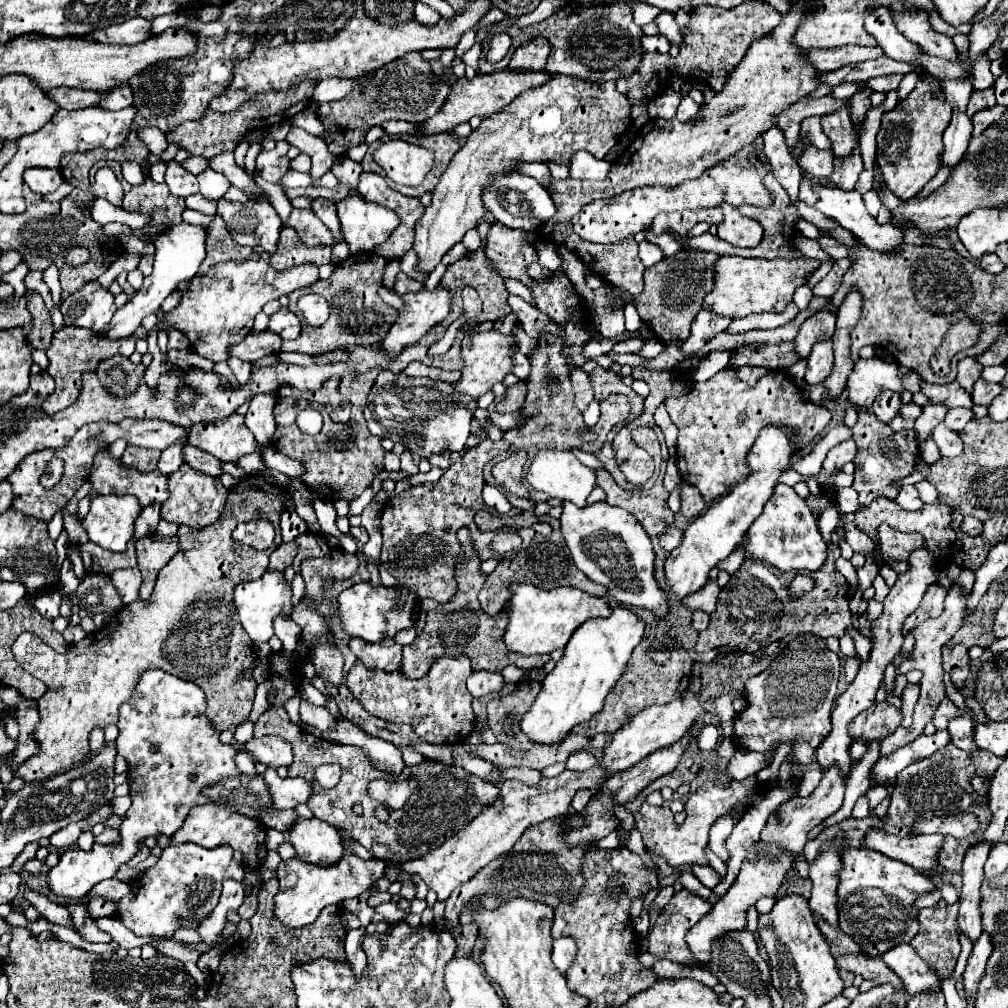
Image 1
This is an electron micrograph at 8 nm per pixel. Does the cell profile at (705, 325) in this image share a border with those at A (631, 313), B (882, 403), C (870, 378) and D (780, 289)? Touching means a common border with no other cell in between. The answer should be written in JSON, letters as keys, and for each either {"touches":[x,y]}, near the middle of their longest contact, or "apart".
{"A":"apart","B":"apart","C":"apart","D":{"touches":[717,313]}}

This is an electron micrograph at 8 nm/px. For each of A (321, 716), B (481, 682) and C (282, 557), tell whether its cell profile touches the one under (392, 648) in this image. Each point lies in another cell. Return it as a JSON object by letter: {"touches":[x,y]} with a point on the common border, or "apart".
{"A":"apart","B":"apart","C":"apart"}

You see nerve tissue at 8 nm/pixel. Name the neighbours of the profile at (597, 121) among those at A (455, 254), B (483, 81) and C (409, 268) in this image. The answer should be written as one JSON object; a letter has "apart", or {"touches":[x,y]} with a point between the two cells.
{"A":{"touches":[448,250]},"B":{"touches":[519,94]},"C":{"touches":[417,261]}}

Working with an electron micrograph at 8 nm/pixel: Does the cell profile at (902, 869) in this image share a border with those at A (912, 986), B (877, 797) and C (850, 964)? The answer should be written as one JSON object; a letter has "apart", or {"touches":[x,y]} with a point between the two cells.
{"A":{"touches":[893,946]},"B":"apart","C":{"touches":[871,956]}}

